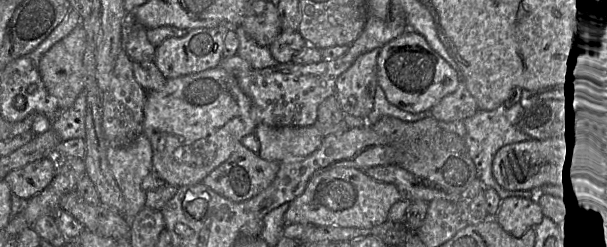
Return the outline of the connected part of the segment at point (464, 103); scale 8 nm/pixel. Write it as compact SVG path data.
M461 80L457 89L442 98L429 112L437 121L452 122L471 117L478 110L477 102Z

